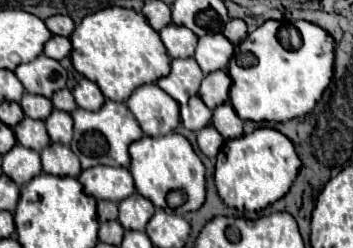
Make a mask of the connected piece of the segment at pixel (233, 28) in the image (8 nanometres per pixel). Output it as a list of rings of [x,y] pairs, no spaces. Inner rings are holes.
[[[232,19],[224,25],[222,33],[228,37],[232,45],[238,45],[242,39],[246,39],[246,23],[242,19]]]

